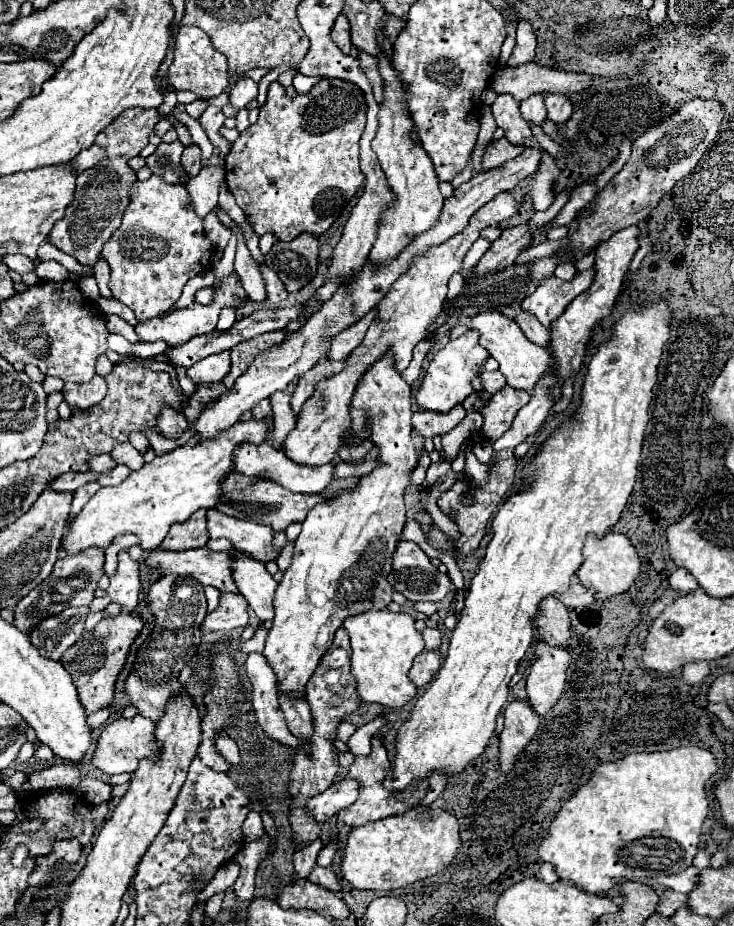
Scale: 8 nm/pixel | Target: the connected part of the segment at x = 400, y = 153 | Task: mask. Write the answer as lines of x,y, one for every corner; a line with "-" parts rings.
385,14
383,26
377,30
377,44
381,46
377,64
379,64
385,86
383,86
383,102
379,104
379,116
377,116
379,128
371,146
373,146
373,152
377,154
383,174
387,176
387,182
395,200
379,216
377,240
369,252
369,264
373,266
391,264
409,246
409,242
413,242
417,234
437,224
437,218
441,216
441,206
445,200
443,194
439,192
439,180
433,170
433,162
429,154
425,154
425,148
421,146
421,142
413,140
415,122
409,114
409,104
405,98
405,84
401,82
397,68
393,66
391,54
383,52
383,44
389,42
393,46
393,38
397,38
397,34
401,34
403,28
405,28
405,18
393,18
393,14

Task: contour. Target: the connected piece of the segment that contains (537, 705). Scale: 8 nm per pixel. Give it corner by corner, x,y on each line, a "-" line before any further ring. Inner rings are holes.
539,640
533,642
535,654
527,676
527,698
533,710
543,716
561,698
567,682
567,668
571,654
561,646
549,646

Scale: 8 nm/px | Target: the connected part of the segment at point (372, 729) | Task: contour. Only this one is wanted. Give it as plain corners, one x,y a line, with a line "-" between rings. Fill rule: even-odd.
377,716
377,718
373,718
371,722
359,726
359,728
355,730
355,734
353,734
353,736
349,738
349,742
347,742
349,750
351,750
355,756
361,756
361,754
367,756
367,754
371,754
371,736
375,736
375,734
379,732
379,728
385,726
385,722
387,722
385,716

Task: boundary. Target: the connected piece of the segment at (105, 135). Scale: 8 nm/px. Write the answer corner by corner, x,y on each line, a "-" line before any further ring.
129,108
119,114
109,126
105,126
101,134
97,134
97,146
107,152
107,158
103,158
103,162
97,166
77,174
77,190
73,194
73,202
67,206
65,218
55,222
53,230
49,232
49,242
53,246
65,254
71,254
81,264
93,266
97,262
103,244
121,224
123,212
129,206
129,190
137,184
137,174
127,162
133,156
139,156
139,152
149,144
147,138
157,122
159,118
155,110

